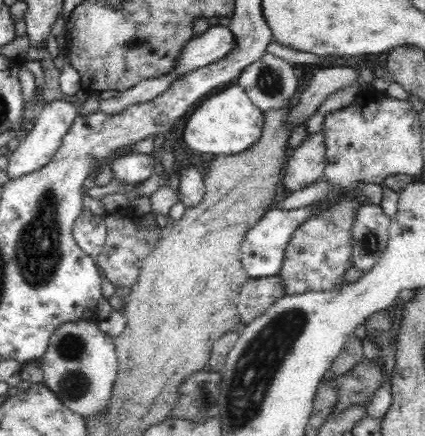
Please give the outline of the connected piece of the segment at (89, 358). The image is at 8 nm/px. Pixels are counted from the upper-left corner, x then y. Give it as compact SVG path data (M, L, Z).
M86 320L78 324L62 324L50 336L48 350L44 352L42 370L44 370L44 386L54 392L62 400L62 406L70 408L74 414L82 416L98 416L108 410L112 404L114 382L118 378L118 354L114 348L114 338L100 330L98 320Z

